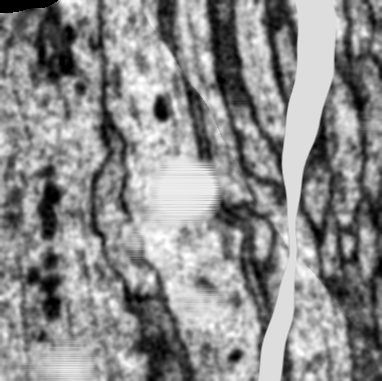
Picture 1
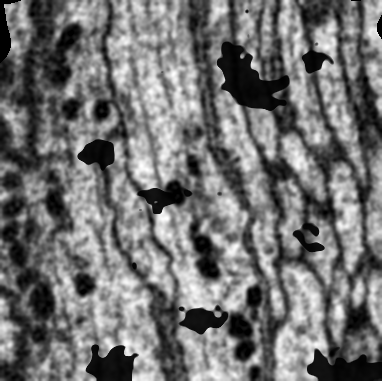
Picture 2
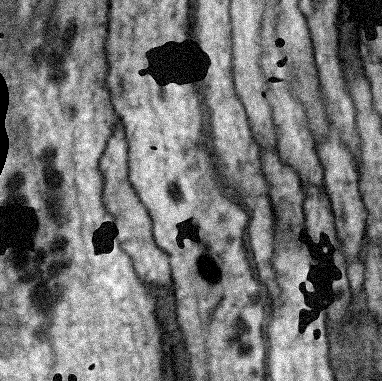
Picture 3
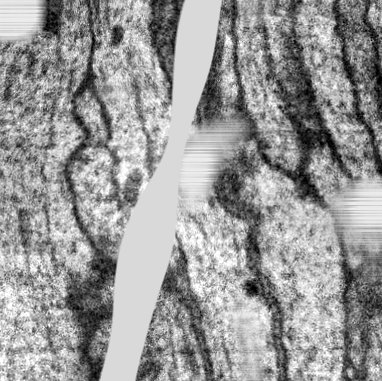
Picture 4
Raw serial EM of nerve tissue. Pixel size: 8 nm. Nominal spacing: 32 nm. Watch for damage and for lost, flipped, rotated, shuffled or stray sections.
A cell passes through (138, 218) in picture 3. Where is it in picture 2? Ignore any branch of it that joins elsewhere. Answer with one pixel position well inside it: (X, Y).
(134, 230)

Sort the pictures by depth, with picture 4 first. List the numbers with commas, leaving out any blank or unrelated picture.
4, 1, 3, 2

